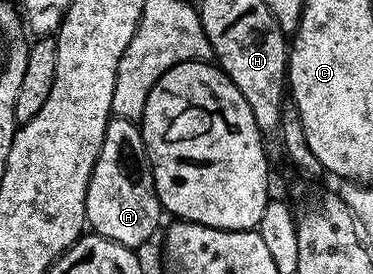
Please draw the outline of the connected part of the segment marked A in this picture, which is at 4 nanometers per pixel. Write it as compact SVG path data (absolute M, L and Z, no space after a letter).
M110 117L103 148L87 184L85 221L88 229L112 242L138 248L156 232L161 218L161 201L153 183L153 169L140 125L132 118Z

